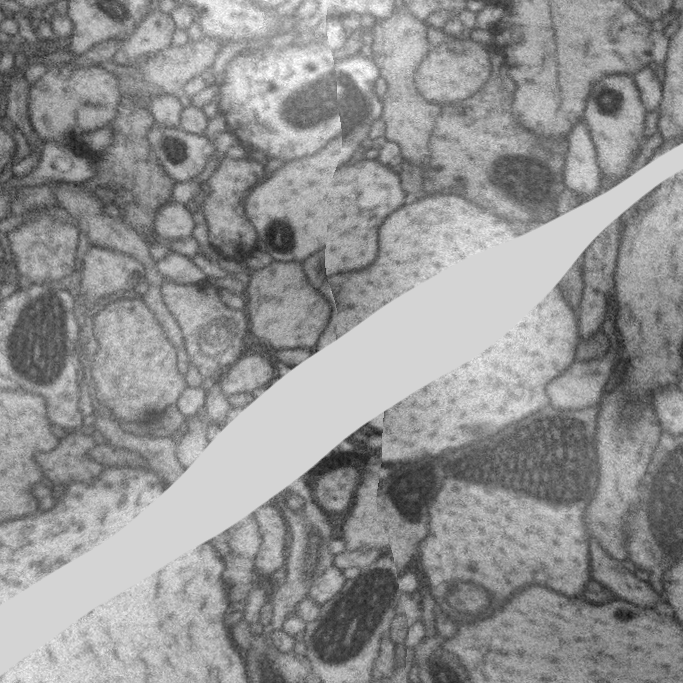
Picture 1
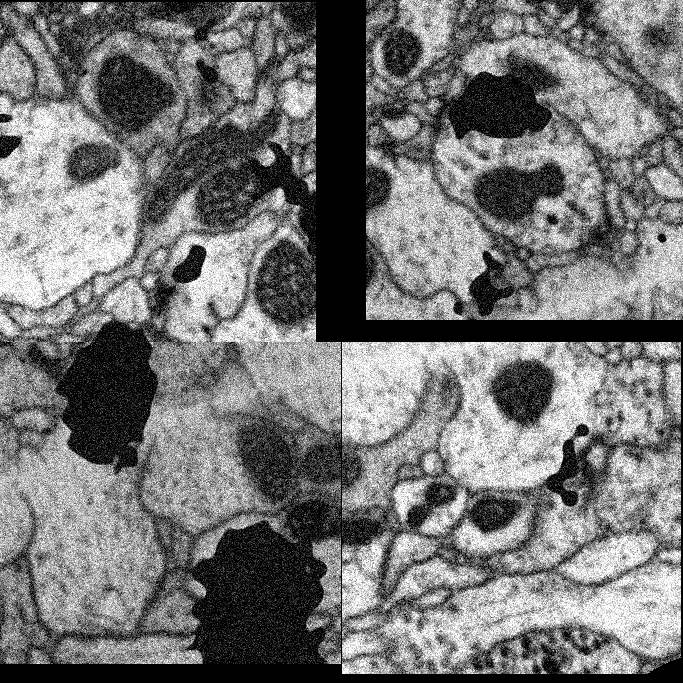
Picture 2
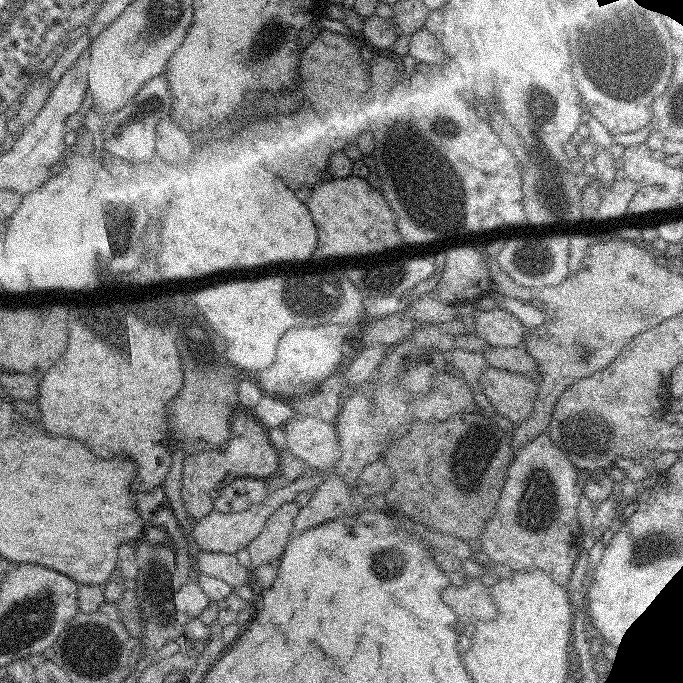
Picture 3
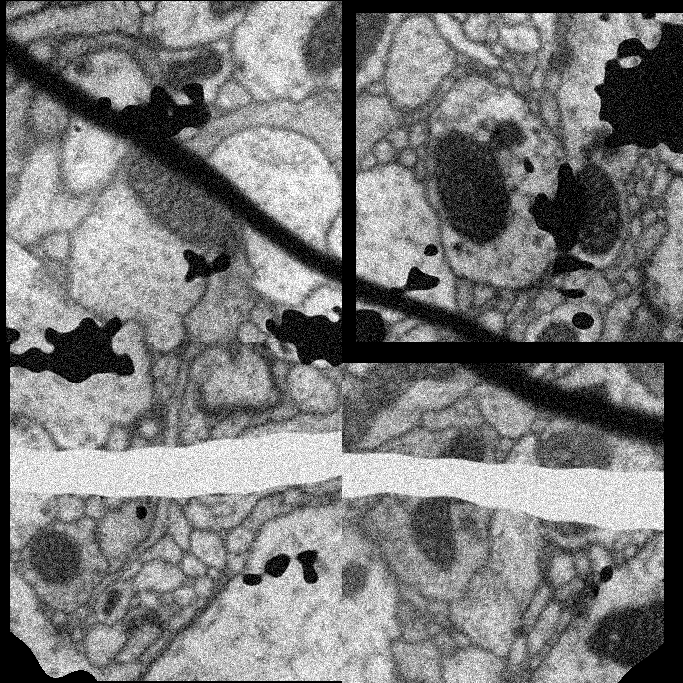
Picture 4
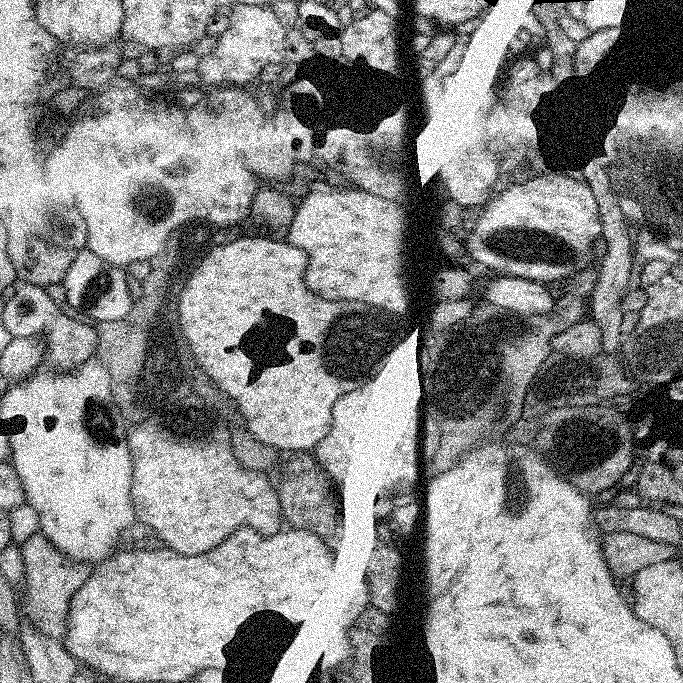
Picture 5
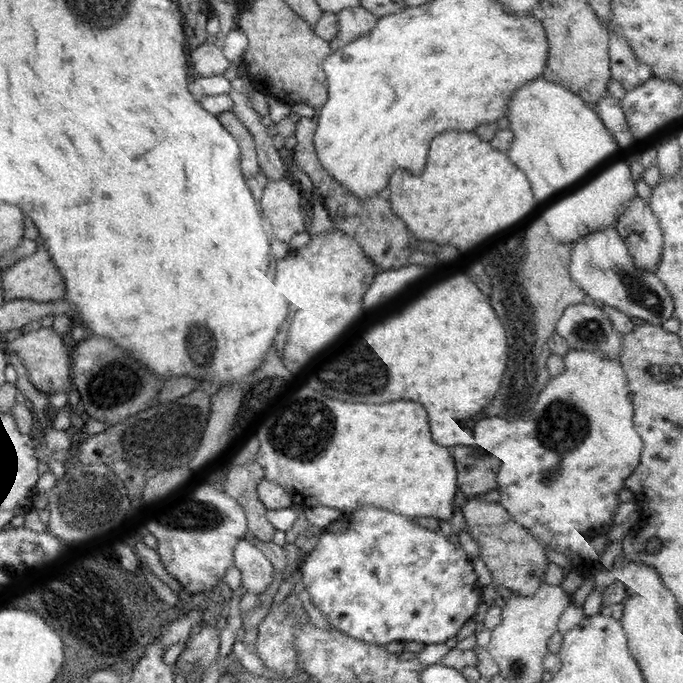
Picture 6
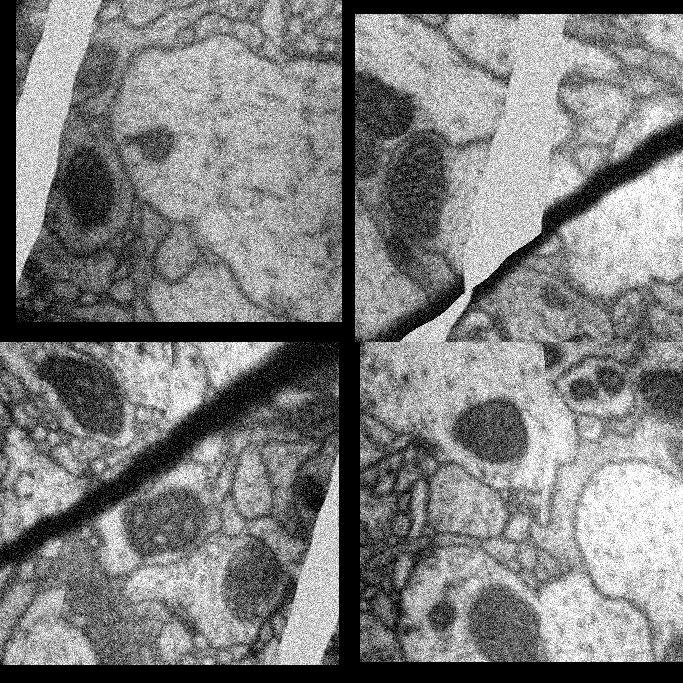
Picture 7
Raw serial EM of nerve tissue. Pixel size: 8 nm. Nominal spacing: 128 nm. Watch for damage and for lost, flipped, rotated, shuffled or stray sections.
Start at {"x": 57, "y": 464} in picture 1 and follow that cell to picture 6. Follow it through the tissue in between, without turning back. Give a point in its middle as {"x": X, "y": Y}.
{"x": 37, "y": 277}

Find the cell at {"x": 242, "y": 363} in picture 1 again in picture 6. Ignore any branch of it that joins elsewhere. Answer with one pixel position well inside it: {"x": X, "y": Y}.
{"x": 281, "y": 202}

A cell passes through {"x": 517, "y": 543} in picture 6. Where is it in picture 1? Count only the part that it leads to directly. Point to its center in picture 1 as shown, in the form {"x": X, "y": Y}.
{"x": 450, "y": 74}

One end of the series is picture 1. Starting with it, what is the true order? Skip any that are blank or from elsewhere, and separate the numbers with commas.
1, 3, 4, 7, 2, 5, 6

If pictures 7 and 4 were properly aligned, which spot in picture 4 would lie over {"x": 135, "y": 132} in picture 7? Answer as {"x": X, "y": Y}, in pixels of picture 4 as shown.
{"x": 369, "y": 546}

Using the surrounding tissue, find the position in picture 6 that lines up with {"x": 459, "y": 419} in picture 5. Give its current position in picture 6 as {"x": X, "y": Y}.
{"x": 269, "y": 369}

